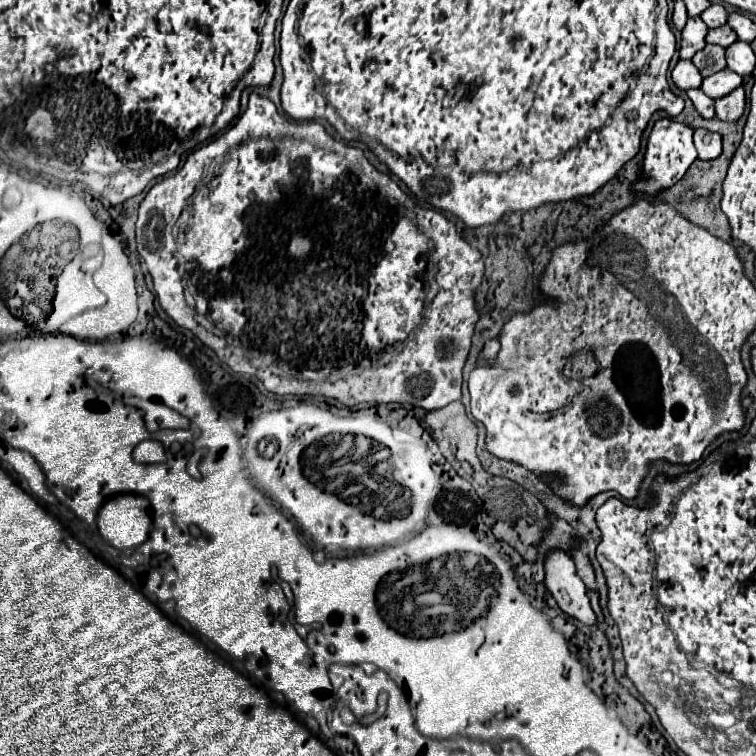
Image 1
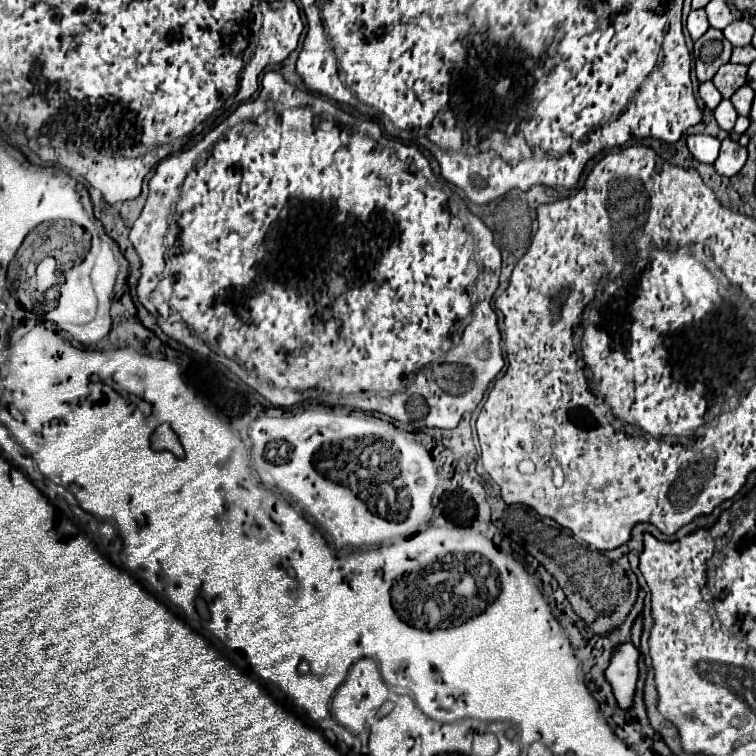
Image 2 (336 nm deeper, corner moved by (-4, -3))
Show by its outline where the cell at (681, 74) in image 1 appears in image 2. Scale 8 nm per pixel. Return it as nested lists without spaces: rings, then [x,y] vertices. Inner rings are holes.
[[[709,81],[709,83],[701,83],[699,95],[701,95],[701,99],[705,101],[705,105],[707,105],[709,109],[715,109],[715,107],[719,105],[719,101],[723,99],[721,93],[717,91],[717,87],[715,87],[711,81]]]

